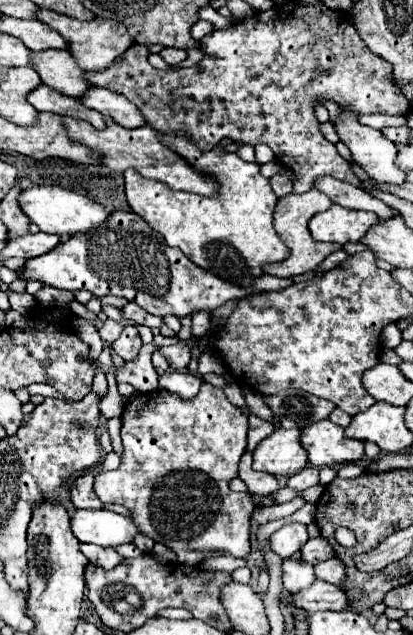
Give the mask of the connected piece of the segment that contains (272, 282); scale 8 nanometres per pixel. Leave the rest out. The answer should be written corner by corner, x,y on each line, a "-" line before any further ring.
262,275
258,277
258,281
254,281
254,291
276,291
276,289
284,289
290,283
294,283
292,279
278,279
272,275

